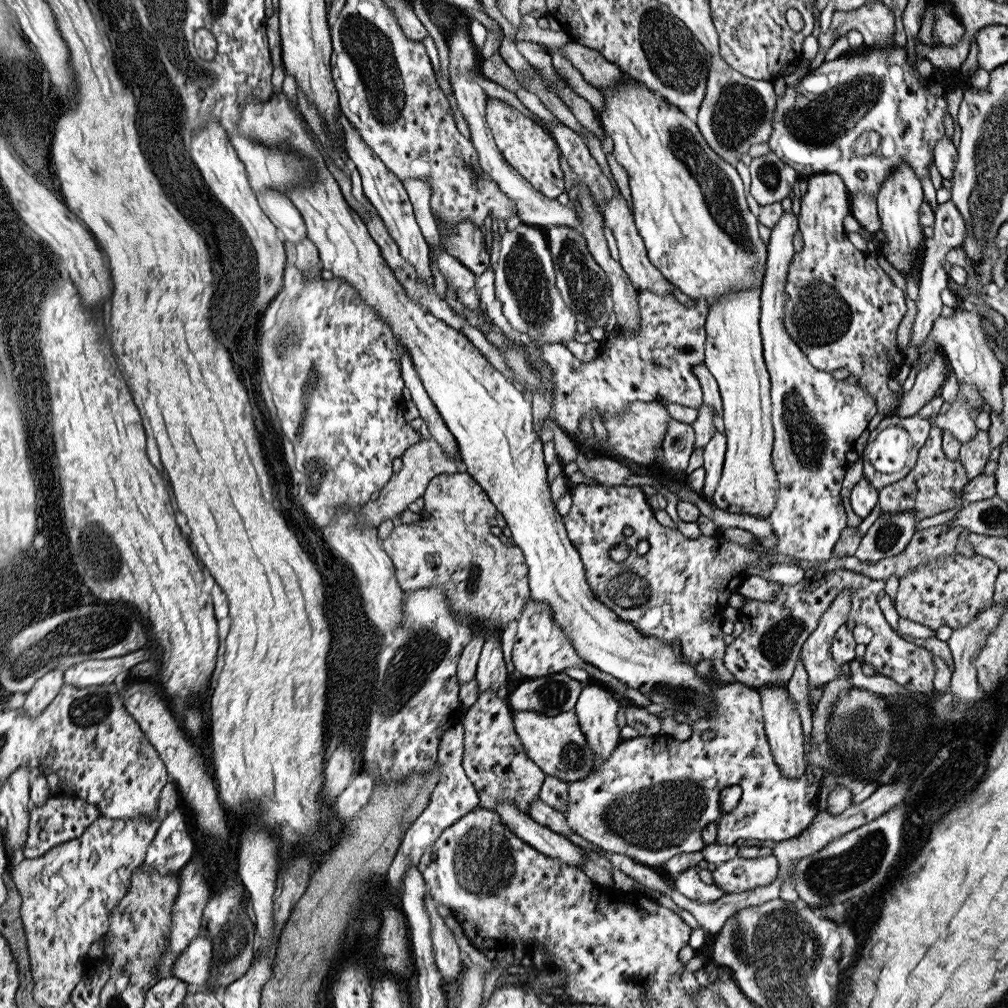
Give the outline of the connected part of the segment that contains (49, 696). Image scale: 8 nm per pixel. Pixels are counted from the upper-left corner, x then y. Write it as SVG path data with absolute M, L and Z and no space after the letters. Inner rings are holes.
M61 668L43 674L27 692L23 708L29 712L29 716L39 716L53 702L63 684L65 684L65 672Z

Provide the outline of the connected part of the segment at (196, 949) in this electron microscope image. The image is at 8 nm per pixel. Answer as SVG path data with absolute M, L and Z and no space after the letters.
M209 938L191 940L189 948L183 950L181 958L173 966L173 976L187 984L209 984L211 982L211 960L213 944Z

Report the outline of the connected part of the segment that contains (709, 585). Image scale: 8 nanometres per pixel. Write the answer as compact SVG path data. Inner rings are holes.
M577 484L571 486L571 496L573 504L571 510L565 514L563 524L567 528L567 534L573 542L573 546L579 550L585 572L587 572L587 584L591 584L595 596L603 606L611 608L613 612L619 614L621 620L633 622L637 630L641 630L645 636L657 636L659 640L667 642L677 642L683 648L683 656L689 662L701 662L701 660L711 660L713 670L711 678L721 682L721 684L731 684L733 674L725 670L723 656L725 656L725 642L723 642L723 632L721 632L721 622L723 610L727 608L727 596L737 594L743 580L747 580L751 574L747 570L761 570L765 572L767 568L773 566L773 560L769 556L769 550L779 550L779 538L773 532L769 538L755 538L753 546L745 544L739 546L735 542L729 542L723 538L721 530L717 530L711 536L699 536L695 540L685 538L679 530L665 528L659 524L655 518L655 510L651 508L647 496L643 494L641 486L601 486L601 484ZM639 540L647 540L651 544L651 552L641 556L635 556L635 546ZM617 544L625 544L629 548L629 556L623 562L615 562L609 558L609 550L615 548Z

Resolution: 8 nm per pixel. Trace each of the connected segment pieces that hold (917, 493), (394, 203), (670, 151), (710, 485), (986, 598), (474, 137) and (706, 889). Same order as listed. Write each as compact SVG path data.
M933 426L929 430L929 440L921 446L921 450L917 454L915 468L903 480L897 480L897 482L885 486L883 490L879 490L879 508L883 512L911 512L911 514L915 514L915 518L923 520L923 518L935 516L939 512L965 506L959 492L963 490L965 484L969 484L969 478L959 460L951 462L943 454L943 450L941 450L943 432L945 430L941 430L939 426Z
M341 112L339 116L339 124L341 124L341 136L345 138L345 150L351 158L351 166L353 170L359 170L361 176L361 184L363 184L363 194L369 198L369 202L373 204L373 208L377 210L377 214L381 216L381 220L387 224L385 228L389 230L391 238L397 240L397 246L401 250L401 256L407 258L413 268L417 270L417 276L421 278L421 286L427 288L431 280L431 268L429 268L429 260L431 260L431 248L429 242L425 240L425 236L421 234L419 226L417 226L417 218L413 212L413 204L409 202L407 190L403 186L403 180L395 176L395 172L391 172L391 168L387 168L387 164L383 164L383 160L375 154L373 148L369 148L363 142L363 136L357 132L357 128L347 120L347 116Z
M623 74L613 88L597 90L605 96L605 108L597 112L597 120L605 136L613 140L615 162L627 172L635 226L639 228L639 236L645 240L649 262L693 302L705 296L705 302L713 304L719 296L725 296L731 290L761 284L765 268L759 264L765 262L767 252L765 244L759 240L759 222L755 214L749 212L745 200L747 190L731 162L715 156L697 130L695 120L647 88L647 84Z
M719 432L711 438L709 446L703 448L703 468L705 468L705 486L701 490L701 496L711 502L711 496L715 494L715 488L721 480L721 472L725 468L725 454L727 454L727 438L725 432Z
M963 554L939 558L935 564L923 564L917 570L899 578L899 590L895 596L895 610L901 618L909 618L919 622L933 632L947 624L953 630L969 624L981 610L993 604L995 594L995 580L1001 568L995 560L985 556L967 558Z
M469 26L465 28L455 28L455 32L451 34L449 38L449 82L451 82L451 90L455 94L455 100L457 100L457 106L459 110L463 112L465 120L467 120L467 126L469 126L469 132L471 132L471 144L479 150L479 164L483 168L483 172L499 186L499 190L503 190L507 194L509 200L515 202L517 206L517 214L521 218L521 224L531 224L535 228L553 228L553 226L569 226L569 228L575 228L579 230L579 216L577 212L567 204L559 204L557 198L551 200L547 196L543 196L539 190L535 190L511 164L507 164L507 160L501 156L493 136L491 136L491 130L489 126L485 124L485 104L487 104L487 98L483 88L475 82L477 76L483 78L483 72L481 72L481 64L483 64L483 58L479 56L477 48L473 46L471 42L471 36L469 36Z
M691 866L685 872L681 872L679 876L673 878L673 882L681 894L685 894L691 900L699 900L699 902L713 902L727 894L715 884L705 884L701 876L697 874L697 866Z

